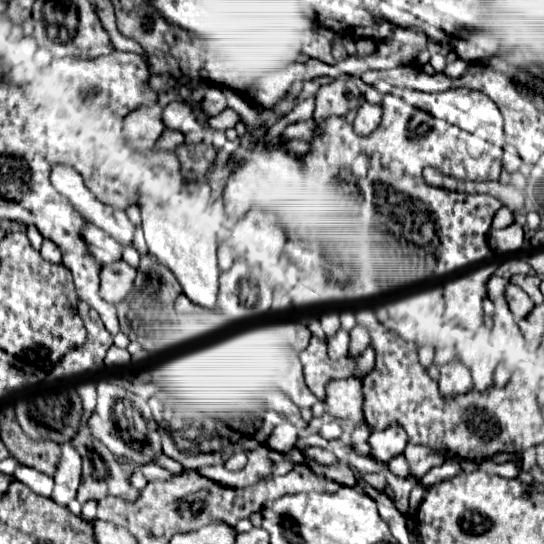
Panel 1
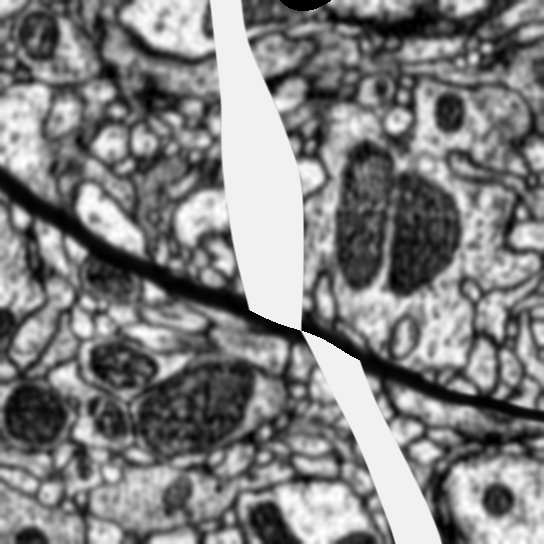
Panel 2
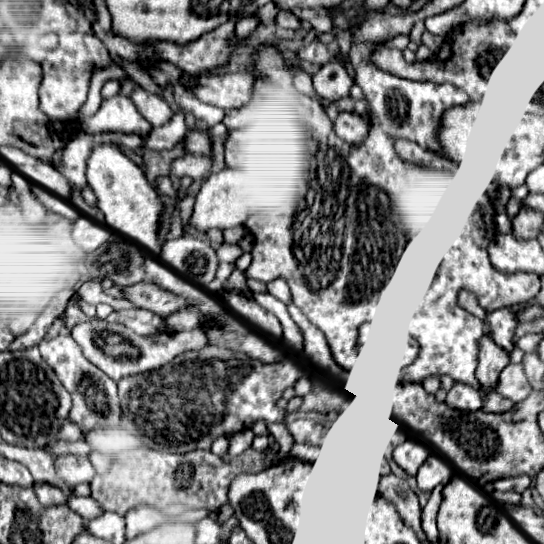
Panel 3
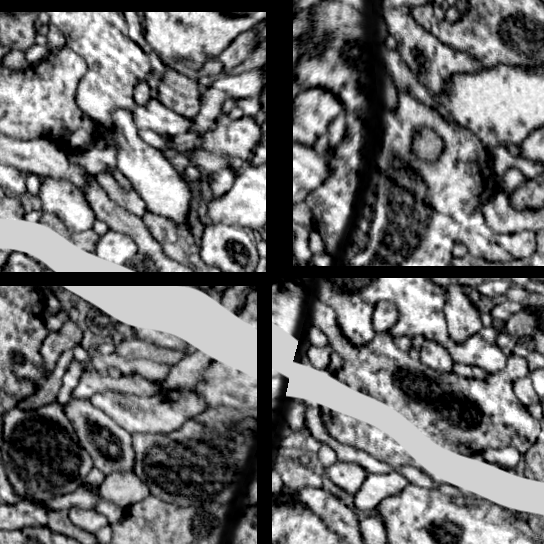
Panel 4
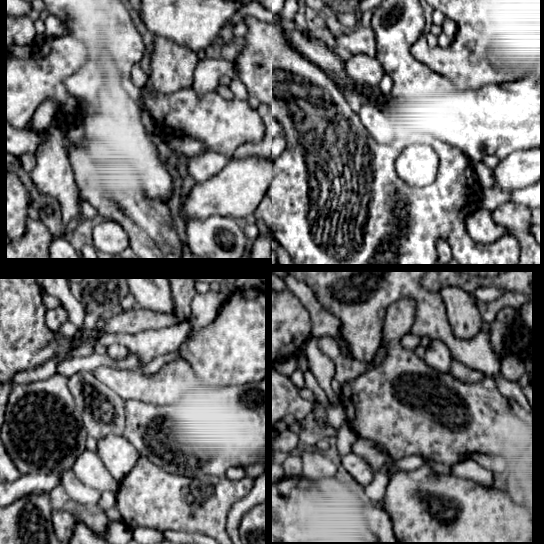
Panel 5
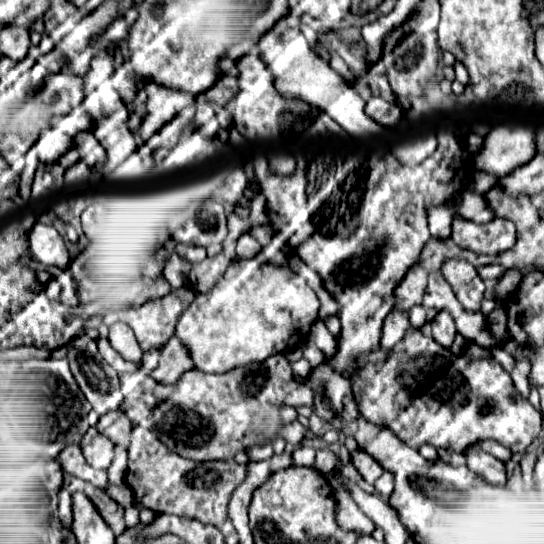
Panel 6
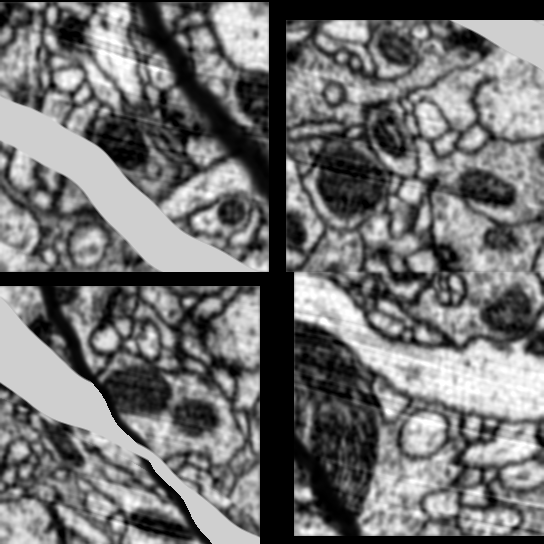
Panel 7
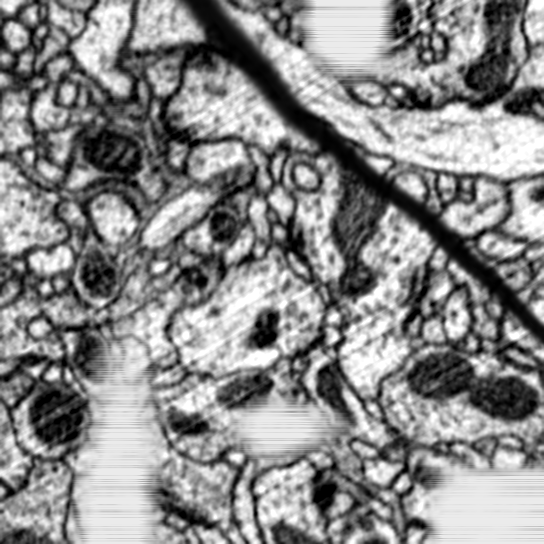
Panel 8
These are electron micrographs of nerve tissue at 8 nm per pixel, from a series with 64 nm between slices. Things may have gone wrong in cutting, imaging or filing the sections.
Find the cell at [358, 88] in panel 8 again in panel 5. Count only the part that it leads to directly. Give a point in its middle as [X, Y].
[366, 70]

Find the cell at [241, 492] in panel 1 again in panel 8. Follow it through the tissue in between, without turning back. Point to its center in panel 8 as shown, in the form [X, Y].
[203, 492]

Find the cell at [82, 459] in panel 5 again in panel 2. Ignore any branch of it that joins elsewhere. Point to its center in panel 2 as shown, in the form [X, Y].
[112, 475]

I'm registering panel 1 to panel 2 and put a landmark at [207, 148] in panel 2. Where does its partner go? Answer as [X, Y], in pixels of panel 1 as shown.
[242, 125]

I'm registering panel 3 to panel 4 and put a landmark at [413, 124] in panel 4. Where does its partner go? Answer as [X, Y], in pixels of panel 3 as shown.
[385, 161]

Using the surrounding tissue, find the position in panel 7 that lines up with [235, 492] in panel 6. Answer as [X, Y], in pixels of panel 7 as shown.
[543, 254]

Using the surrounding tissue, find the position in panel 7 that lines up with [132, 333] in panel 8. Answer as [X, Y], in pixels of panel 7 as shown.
[426, 101]

